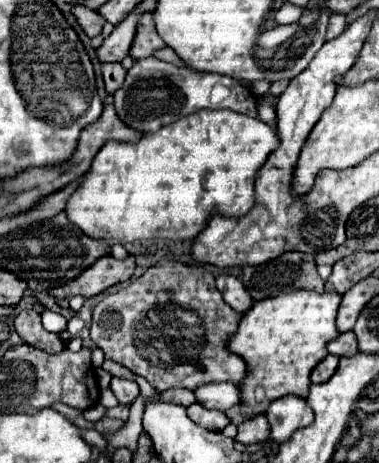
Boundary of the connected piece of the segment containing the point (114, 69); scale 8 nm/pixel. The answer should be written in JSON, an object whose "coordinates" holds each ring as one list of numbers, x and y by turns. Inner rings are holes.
{"coordinates":[[104,63,102,65,102,75,104,75,106,91,114,93,116,89,122,87,124,77,126,77,126,69,120,63]]}

